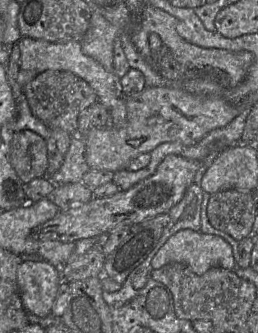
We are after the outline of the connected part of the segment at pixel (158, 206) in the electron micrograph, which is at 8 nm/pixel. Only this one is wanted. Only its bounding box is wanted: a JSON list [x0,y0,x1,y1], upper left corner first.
[33,155,201,242]

